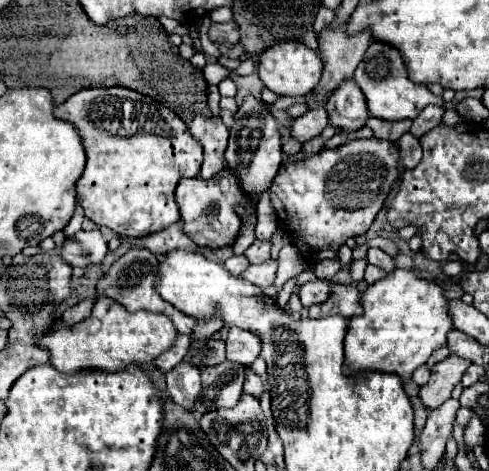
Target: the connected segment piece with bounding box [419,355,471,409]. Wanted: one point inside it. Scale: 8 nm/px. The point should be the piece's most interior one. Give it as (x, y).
(444, 376)

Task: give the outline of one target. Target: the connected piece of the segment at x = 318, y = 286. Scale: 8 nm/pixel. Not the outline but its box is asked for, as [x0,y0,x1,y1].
[299,279,331,307]

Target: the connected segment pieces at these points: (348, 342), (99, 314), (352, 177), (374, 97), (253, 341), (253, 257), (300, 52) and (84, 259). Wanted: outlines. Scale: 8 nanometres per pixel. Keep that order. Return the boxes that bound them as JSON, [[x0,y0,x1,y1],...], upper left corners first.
[[345,269,453,381],[37,297,177,373],[271,137,401,267],[353,41,443,121],[226,327,261,365],[245,239,271,265],[257,41,323,97],[61,231,107,267]]

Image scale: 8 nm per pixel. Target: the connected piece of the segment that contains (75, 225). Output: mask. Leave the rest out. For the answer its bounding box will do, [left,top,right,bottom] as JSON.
[63,205,83,239]

